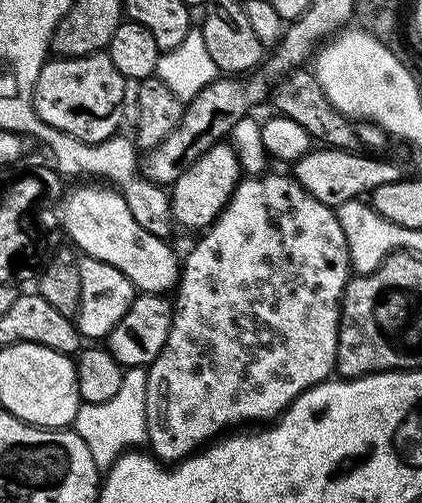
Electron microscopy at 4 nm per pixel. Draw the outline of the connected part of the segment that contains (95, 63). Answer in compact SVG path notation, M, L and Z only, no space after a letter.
M106 51L94 52L92 56L65 56L48 59L41 66L41 74L37 74L37 82L33 86L33 106L39 120L49 128L56 128L85 144L100 144L120 131L119 123L123 120L123 99L128 99L128 81L113 66L111 57Z

